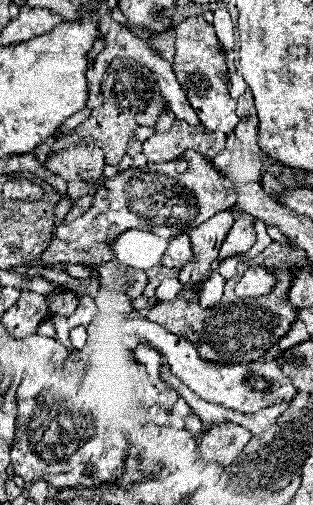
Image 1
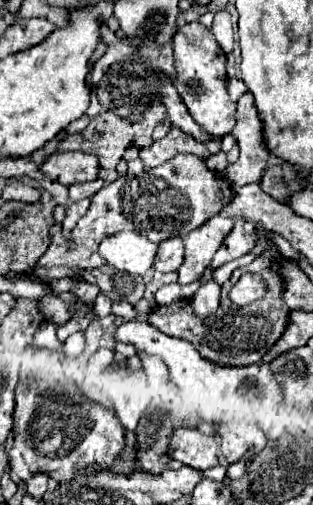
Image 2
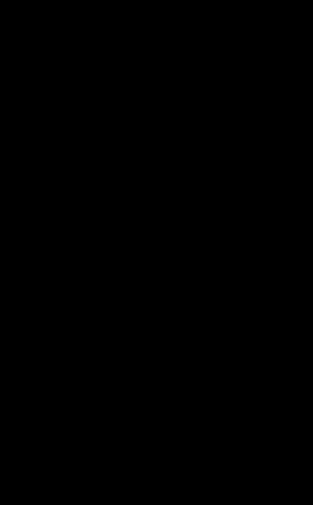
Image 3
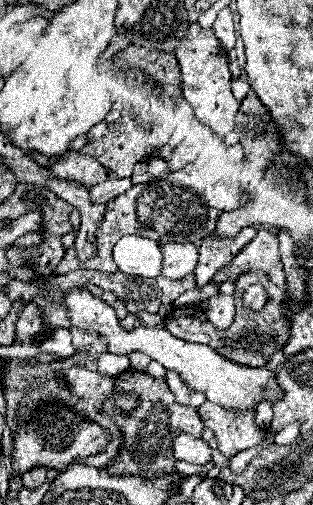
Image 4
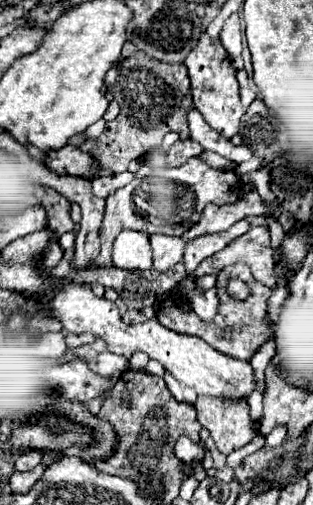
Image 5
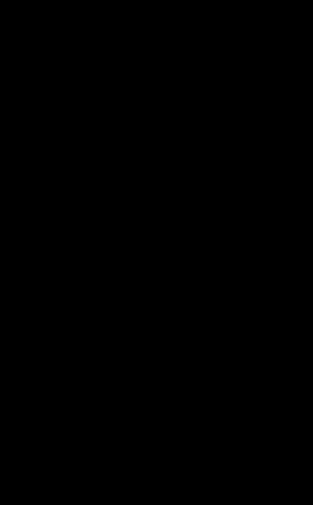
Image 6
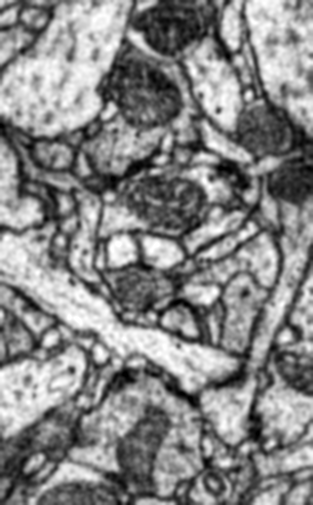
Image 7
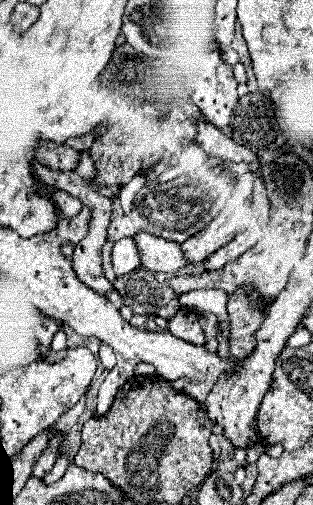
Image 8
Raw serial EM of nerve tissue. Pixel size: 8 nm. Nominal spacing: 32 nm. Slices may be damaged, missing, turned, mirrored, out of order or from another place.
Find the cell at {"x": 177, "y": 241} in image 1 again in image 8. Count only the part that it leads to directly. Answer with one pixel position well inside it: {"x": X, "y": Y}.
{"x": 157, "y": 256}

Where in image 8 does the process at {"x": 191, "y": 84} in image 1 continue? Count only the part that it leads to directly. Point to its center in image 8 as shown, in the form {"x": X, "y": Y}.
{"x": 211, "y": 85}

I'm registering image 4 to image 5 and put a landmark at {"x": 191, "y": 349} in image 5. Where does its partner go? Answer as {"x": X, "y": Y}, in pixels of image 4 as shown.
{"x": 204, "y": 358}

